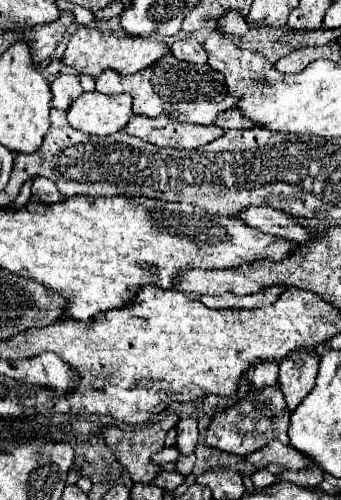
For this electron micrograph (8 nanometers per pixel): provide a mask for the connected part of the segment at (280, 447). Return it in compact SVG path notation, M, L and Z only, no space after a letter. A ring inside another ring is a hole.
M273 440L271 444L267 444L265 448L253 452L251 456L245 458L247 462L251 462L257 470L259 468L265 468L267 464L279 464L279 466L285 466L289 470L303 470L307 468L311 462L307 458L303 458L301 452L297 452L293 446L289 444L281 444L279 440Z

